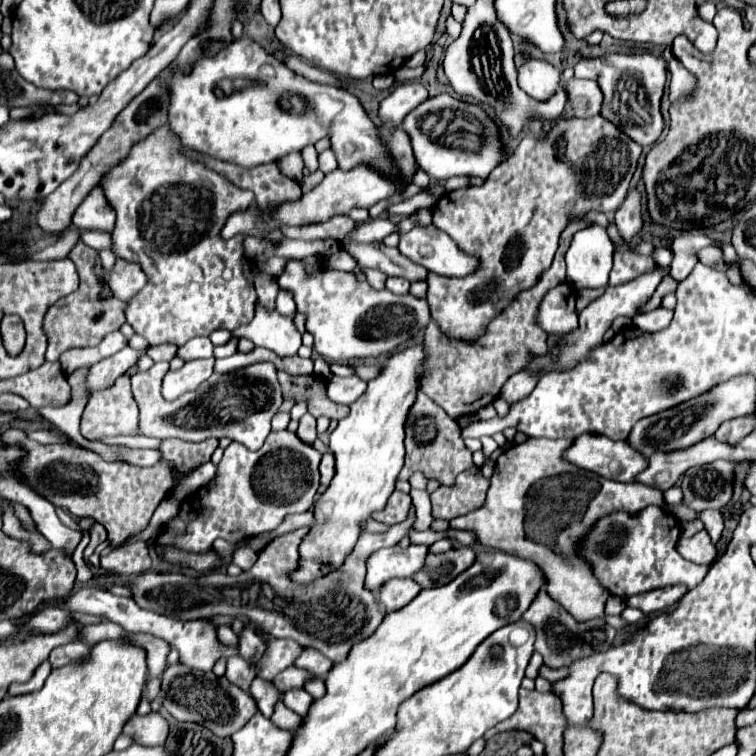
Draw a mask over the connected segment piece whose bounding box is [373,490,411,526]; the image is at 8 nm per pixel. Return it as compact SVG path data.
M395 490L395 492L389 496L389 502L387 502L385 510L381 510L379 514L373 514L373 520L383 522L383 524L387 524L387 526L399 524L399 522L405 520L409 508L411 508L411 496L405 494L405 492Z

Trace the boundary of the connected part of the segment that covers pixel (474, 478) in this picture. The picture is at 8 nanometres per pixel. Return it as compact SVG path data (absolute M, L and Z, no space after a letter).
M477 466L469 468L457 476L455 486L441 486L431 494L433 520L453 520L481 508L485 504L487 488L489 480L481 474L481 470Z

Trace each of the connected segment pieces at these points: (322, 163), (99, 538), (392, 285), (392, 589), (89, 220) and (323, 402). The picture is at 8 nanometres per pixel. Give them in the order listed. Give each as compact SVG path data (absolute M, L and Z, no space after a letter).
M331 148L319 152L317 158L319 158L319 170L321 170L323 174L327 174L327 172L331 172L331 170L337 168L337 160L335 160L335 154L333 154Z
M93 524L91 528L89 528L89 544L87 544L87 548L83 550L83 558L87 560L91 554L93 554L93 550L95 550L95 546L99 546L101 542L105 542L105 538L107 538L107 532L105 532L105 528L101 526L101 524Z
M387 278L387 284L385 284L385 288L391 290L391 292L395 292L395 294L407 294L409 286L411 284L405 278Z
M393 578L379 588L379 602L385 604L387 612L393 612L411 602L421 592L421 586L411 578Z
M95 186L85 200L79 204L79 208L73 214L73 226L83 230L99 230L99 232L111 232L115 224L115 212L107 204L103 190Z
M279 372L279 382L283 386L283 396L295 402L305 400L309 414L315 418L329 416L341 420L349 414L349 406L339 406L327 398L325 382L319 376L289 376L285 372Z

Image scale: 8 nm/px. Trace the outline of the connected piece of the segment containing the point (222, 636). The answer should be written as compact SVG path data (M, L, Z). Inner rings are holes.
M217 626L217 638L223 644L237 644L237 634L231 630L231 626Z

